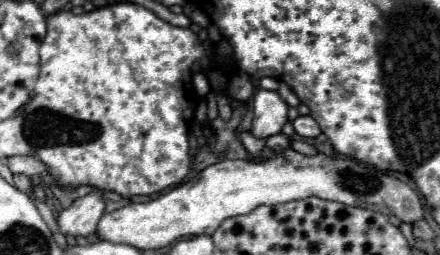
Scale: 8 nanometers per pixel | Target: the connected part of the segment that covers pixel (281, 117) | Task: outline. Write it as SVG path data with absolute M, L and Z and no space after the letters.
M260 89L254 95L254 121L250 133L260 139L268 139L282 131L288 121L288 105L276 91Z

